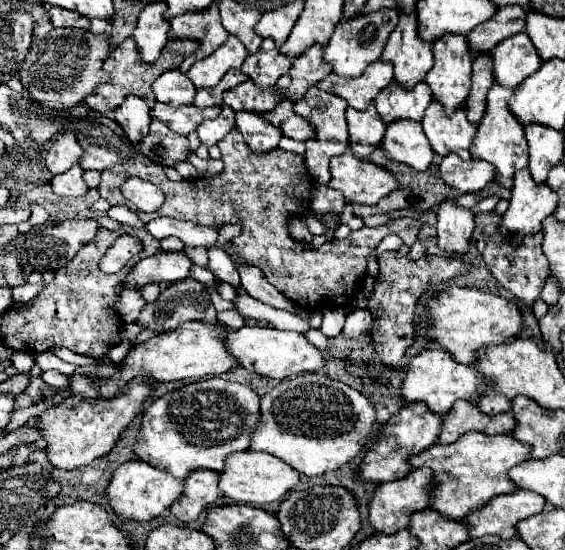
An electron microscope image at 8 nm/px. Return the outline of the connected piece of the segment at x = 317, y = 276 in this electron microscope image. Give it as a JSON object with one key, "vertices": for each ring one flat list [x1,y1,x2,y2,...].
{"vertices":[[232,129,232,133,228,133,218,143,218,147,222,151,224,161,224,171,220,175,180,183,170,181,164,169,148,161,142,153,134,153,128,161,116,163,114,167,102,171,100,197,104,197,110,205,120,205,120,185,130,177,140,177,144,181,158,185,166,195,166,203,154,215,142,213,136,207,132,207,132,211,136,211,144,223,148,223,152,217,162,215,192,221,206,227,224,227,228,225,228,221,240,221,242,233,232,241,234,253,240,257,240,261,260,267,264,277,284,297,288,297,292,303,306,311,342,307,366,277,368,257,386,235,398,235,408,247,412,247,418,237,422,221,404,217,374,229,362,227,358,231,352,231,346,239,330,241,322,247,300,243,292,239,286,231,290,223,290,213,296,213,296,207,310,209,312,179,308,177,310,173,306,171,304,157,280,149,274,149,266,155,256,155,250,151,250,147,246,147,242,135,238,135,236,129]]}

